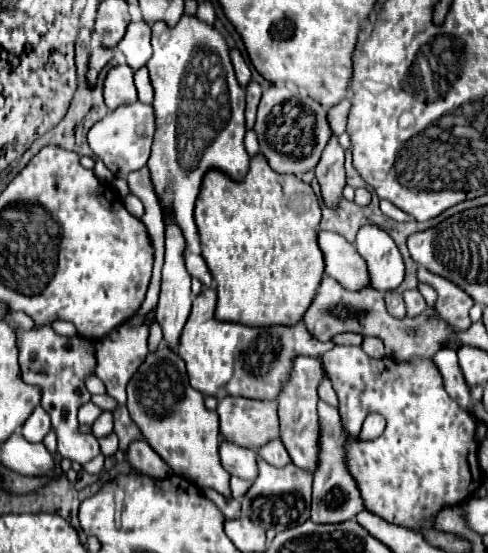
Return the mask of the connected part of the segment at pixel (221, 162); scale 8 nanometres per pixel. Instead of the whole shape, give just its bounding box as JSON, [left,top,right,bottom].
[148,17,250,255]

